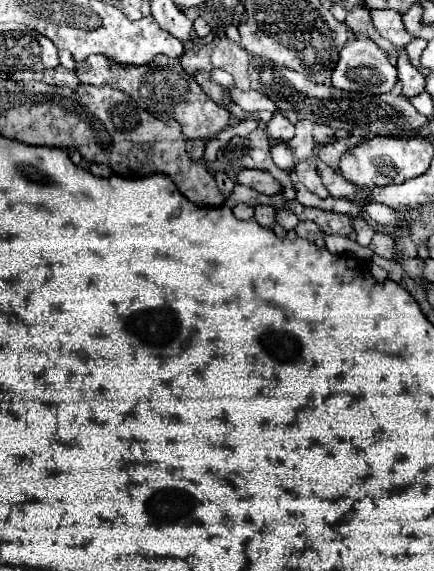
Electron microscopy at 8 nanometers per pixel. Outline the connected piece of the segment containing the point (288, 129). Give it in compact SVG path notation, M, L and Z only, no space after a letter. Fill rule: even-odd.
M277 112L277 114L273 116L273 120L267 124L267 134L269 134L269 138L273 138L273 140L289 142L289 140L293 138L293 134L295 134L295 126Z

